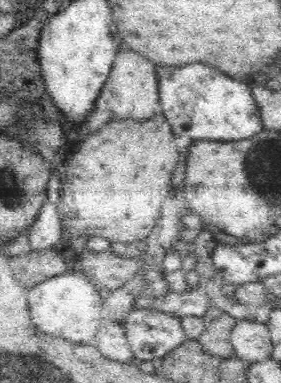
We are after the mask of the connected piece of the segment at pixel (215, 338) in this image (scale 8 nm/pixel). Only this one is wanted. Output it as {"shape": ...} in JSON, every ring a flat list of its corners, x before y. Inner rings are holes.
{"shape":[[209,308,203,316,205,330,197,340,202,344,205,352,219,358,231,358,235,356,230,336,237,319,218,308]]}

